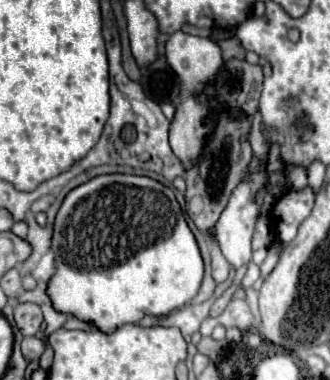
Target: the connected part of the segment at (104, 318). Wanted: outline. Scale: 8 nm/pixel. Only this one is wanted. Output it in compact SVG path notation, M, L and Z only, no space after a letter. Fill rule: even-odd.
M100 175L100 177L94 177L90 179L88 183L72 189L58 215L56 215L56 223L54 223L54 237L52 237L52 251L56 253L56 273L52 275L50 279L50 285L48 285L48 295L54 303L54 309L62 311L62 313L70 313L82 321L94 321L94 325L106 333L118 329L120 325L126 325L126 323L136 323L140 321L144 315L168 315L180 307L184 307L186 303L190 303L198 289L200 289L200 283L202 283L202 277L204 277L204 261L202 261L202 255L200 255L200 249L198 249L198 243L194 239L194 233L190 231L188 223L186 223L186 217L172 193L172 189L164 187L162 183L150 179L150 177L136 177L136 175Z

